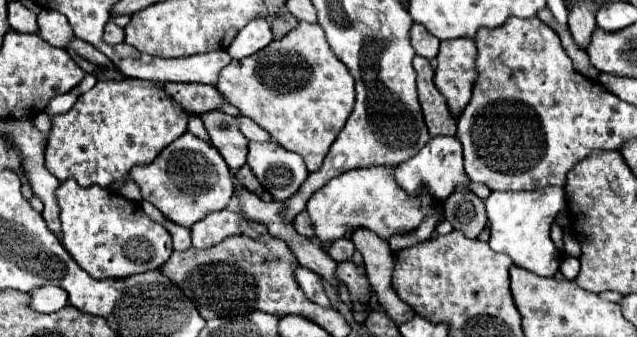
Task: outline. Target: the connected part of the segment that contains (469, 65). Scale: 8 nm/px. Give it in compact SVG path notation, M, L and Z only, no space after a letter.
M473 38L441 42L435 66L435 86L445 96L453 116L459 116L471 98L471 88L477 78L475 54L477 48Z

